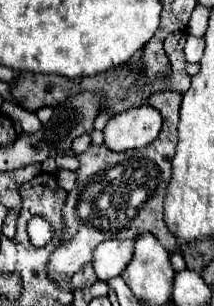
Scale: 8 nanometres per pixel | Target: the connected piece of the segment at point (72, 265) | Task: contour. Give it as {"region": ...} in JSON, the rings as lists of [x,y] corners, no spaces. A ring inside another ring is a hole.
{"region":[[[158,91],[152,93],[146,99],[146,105],[152,105],[162,115],[162,131],[160,135],[142,149],[132,149],[124,153],[112,153],[104,145],[90,145],[80,159],[78,169],[78,181],[74,189],[68,193],[68,201],[64,207],[64,221],[66,221],[66,233],[64,243],[56,247],[56,251],[50,255],[48,263],[48,275],[54,283],[68,289],[80,289],[92,285],[98,277],[94,275],[92,267],[92,251],[98,243],[106,239],[136,239],[142,233],[152,233],[166,251],[176,249],[176,239],[170,235],[166,223],[164,223],[164,195],[166,187],[172,177],[172,157],[176,149],[176,127],[180,119],[180,101],[182,95],[176,91]],[[126,187],[126,201],[132,187],[138,187],[138,215],[128,209],[128,203],[116,205],[112,201],[112,195],[102,193],[114,193],[118,199],[116,189]]]}

